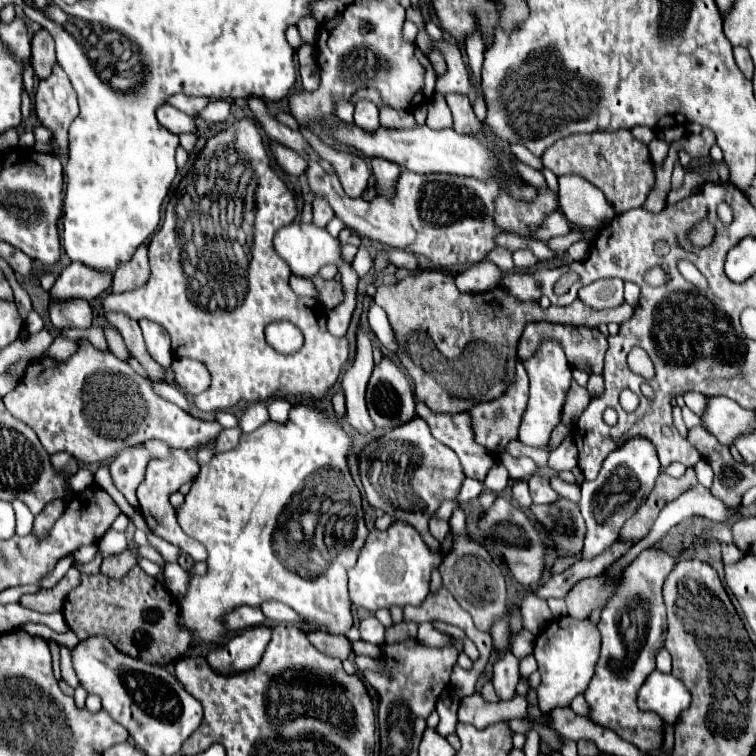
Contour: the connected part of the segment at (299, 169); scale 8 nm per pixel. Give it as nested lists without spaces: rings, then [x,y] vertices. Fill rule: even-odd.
[[[272,142],[272,152],[274,152],[274,156],[276,156],[278,164],[280,164],[288,174],[300,176],[300,174],[304,174],[304,172],[306,172],[308,162],[306,162],[306,160],[304,160],[304,156],[300,156],[298,152],[288,150],[286,146],[282,146],[282,144],[274,144],[274,142]]]

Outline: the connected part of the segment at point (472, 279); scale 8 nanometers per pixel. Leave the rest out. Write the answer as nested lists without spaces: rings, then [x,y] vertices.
[[[482,260],[478,264],[474,264],[472,268],[458,272],[454,276],[454,284],[460,292],[468,292],[468,294],[478,294],[478,292],[486,292],[496,288],[498,280],[500,280],[502,272],[496,264]]]

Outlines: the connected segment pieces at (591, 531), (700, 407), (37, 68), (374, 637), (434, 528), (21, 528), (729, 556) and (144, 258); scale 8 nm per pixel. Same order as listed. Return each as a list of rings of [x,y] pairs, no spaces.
[[[634,438],[608,456],[596,480],[580,486],[580,512],[588,528],[584,540],[584,558],[594,558],[598,552],[602,552],[602,548],[608,548],[614,544],[614,540],[618,540],[622,524],[646,502],[646,496],[652,492],[658,474],[660,464],[656,460],[654,446],[646,438]]]
[[[688,392],[688,394],[684,394],[684,402],[686,402],[686,406],[694,412],[694,414],[698,414],[698,416],[702,416],[702,412],[704,412],[704,408],[706,408],[706,402],[708,398],[706,396],[702,396],[702,394],[698,394],[698,392]]]
[[[40,30],[32,38],[32,68],[38,78],[48,78],[54,64],[54,40],[50,40],[50,34],[46,30]]]
[[[368,616],[360,622],[358,626],[360,630],[360,640],[364,642],[372,642],[372,644],[380,644],[384,640],[384,626],[374,618],[374,616]]]
[[[432,518],[432,520],[430,520],[430,534],[432,534],[438,542],[444,542],[448,530],[450,530],[450,526],[448,526],[446,520],[438,520],[438,518]]]
[[[20,500],[12,502],[12,508],[16,512],[16,534],[18,536],[26,536],[32,530],[32,522],[34,522],[34,514],[26,508],[26,504],[22,504]]]
[[[728,544],[728,546],[722,546],[722,562],[724,564],[734,564],[738,558],[742,558],[744,554],[738,552],[738,548],[734,548],[734,544]]]
[[[142,244],[134,252],[134,256],[128,262],[122,262],[112,280],[112,292],[126,292],[142,286],[150,278],[150,266],[148,266],[148,246]]]

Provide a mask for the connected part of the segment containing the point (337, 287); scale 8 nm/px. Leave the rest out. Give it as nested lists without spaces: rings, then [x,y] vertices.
[[[316,276],[314,284],[318,288],[320,302],[342,302],[344,300],[342,282],[338,282],[338,280],[324,280],[324,278]]]

